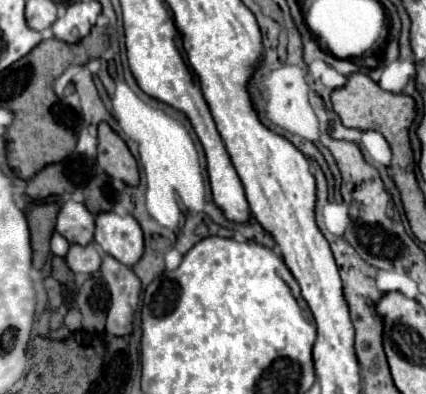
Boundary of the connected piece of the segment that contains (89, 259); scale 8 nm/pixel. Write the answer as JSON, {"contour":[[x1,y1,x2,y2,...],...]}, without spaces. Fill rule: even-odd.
{"contour":[[73,244,65,256,69,268,75,272,75,274,93,274,101,268,101,262,103,262,103,256,101,252,93,246,93,244,87,244,87,246,77,246]]}

